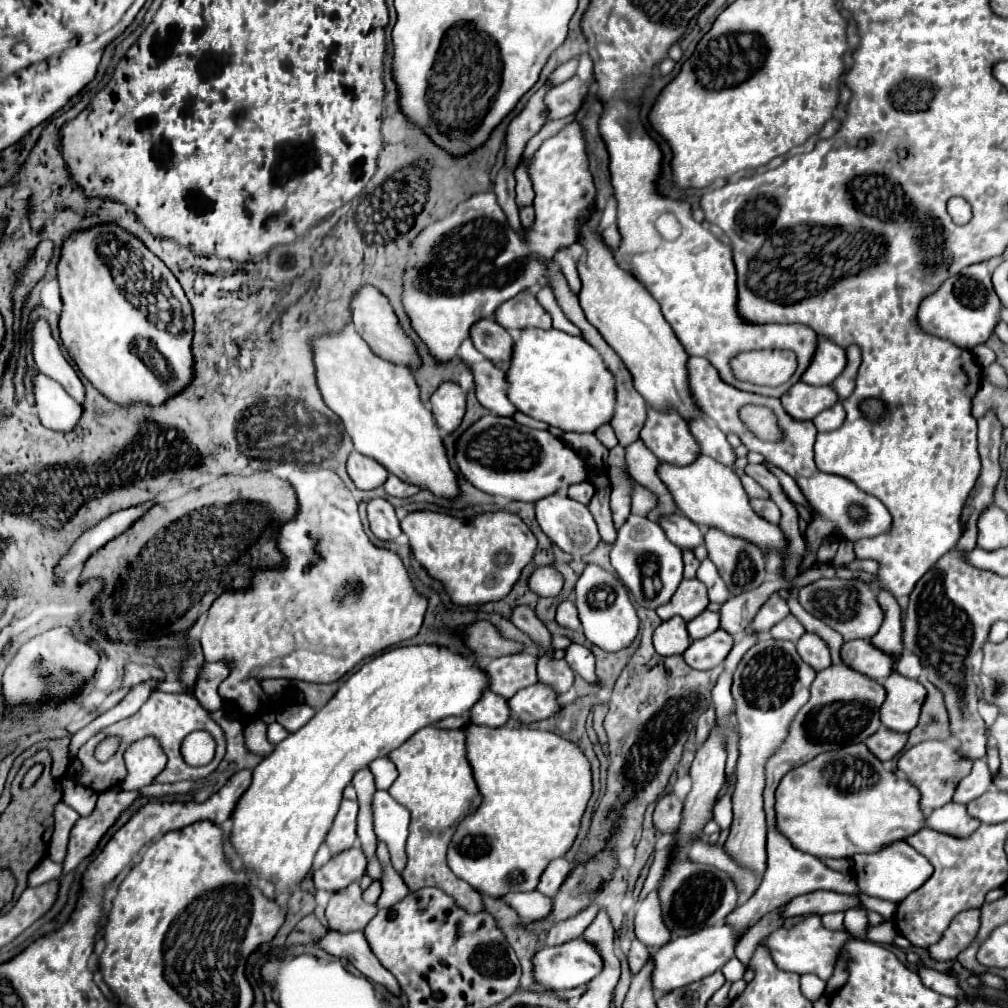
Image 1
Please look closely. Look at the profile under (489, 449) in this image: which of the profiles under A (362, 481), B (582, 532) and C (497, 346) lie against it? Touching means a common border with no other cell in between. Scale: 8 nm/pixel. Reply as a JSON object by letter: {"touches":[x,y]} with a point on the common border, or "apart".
{"A":"apart","B":{"touches":[550,493]},"C":"apart"}

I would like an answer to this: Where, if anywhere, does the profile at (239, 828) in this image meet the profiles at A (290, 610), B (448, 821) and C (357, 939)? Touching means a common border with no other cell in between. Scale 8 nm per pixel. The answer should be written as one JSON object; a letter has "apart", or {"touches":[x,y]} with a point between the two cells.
{"A":{"touches":[378,653]},"B":{"touches":[409,737]},"C":"apart"}

